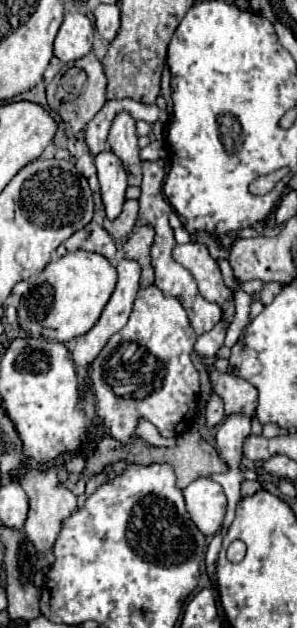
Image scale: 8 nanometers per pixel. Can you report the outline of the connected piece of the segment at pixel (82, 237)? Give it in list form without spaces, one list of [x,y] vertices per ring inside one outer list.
[[[90,222],[86,224],[82,230],[74,232],[66,242],[64,246],[68,248],[68,252],[76,252],[76,250],[88,250],[88,252],[96,252],[96,254],[102,254],[104,258],[108,260],[114,260],[116,256],[116,244],[114,240],[110,238],[110,234],[98,226],[96,222]]]

